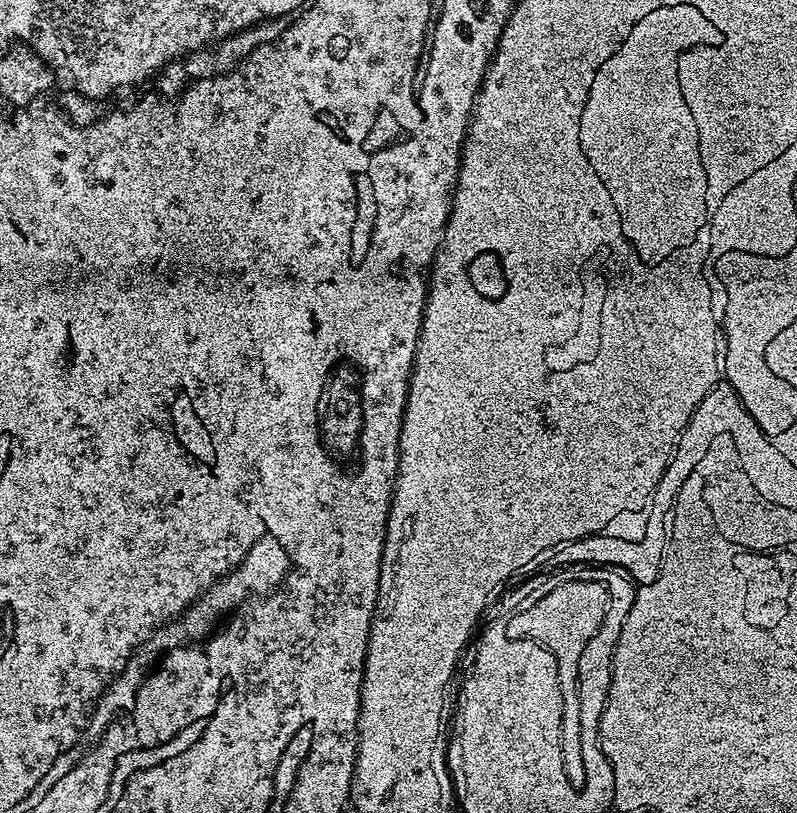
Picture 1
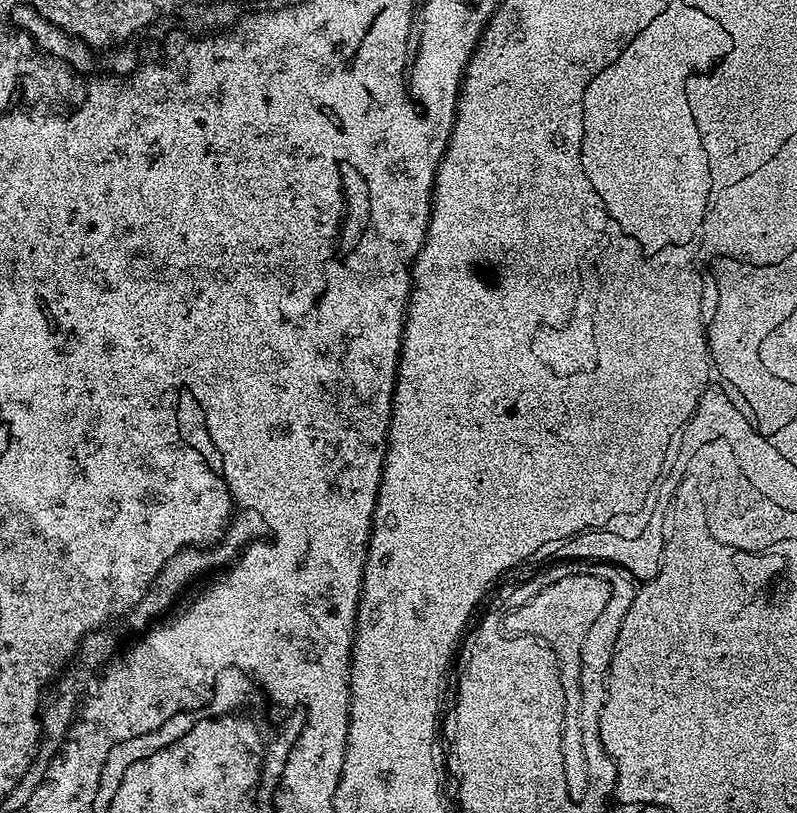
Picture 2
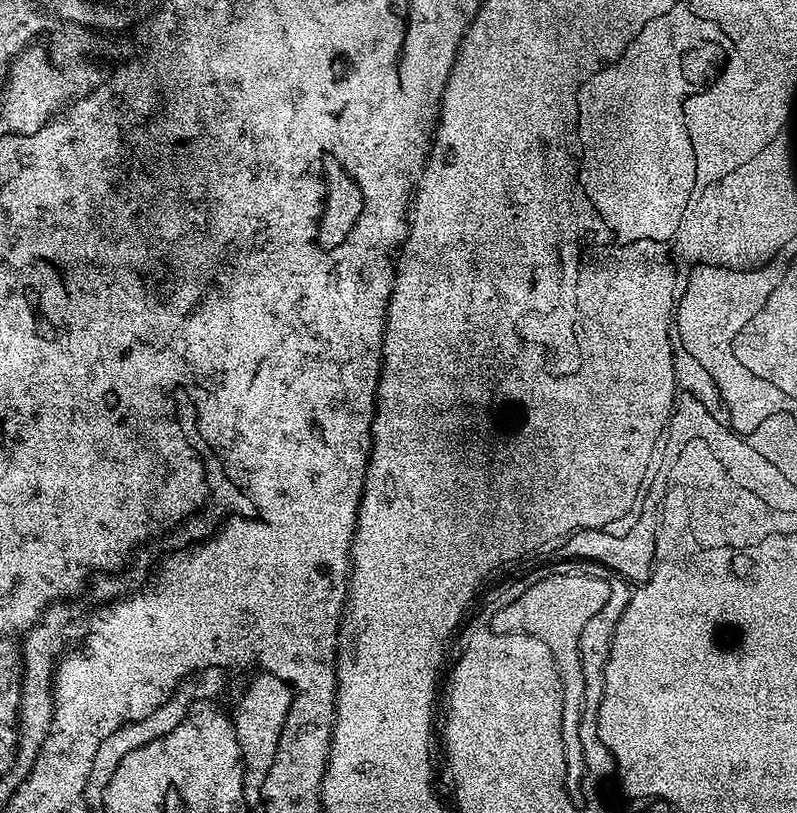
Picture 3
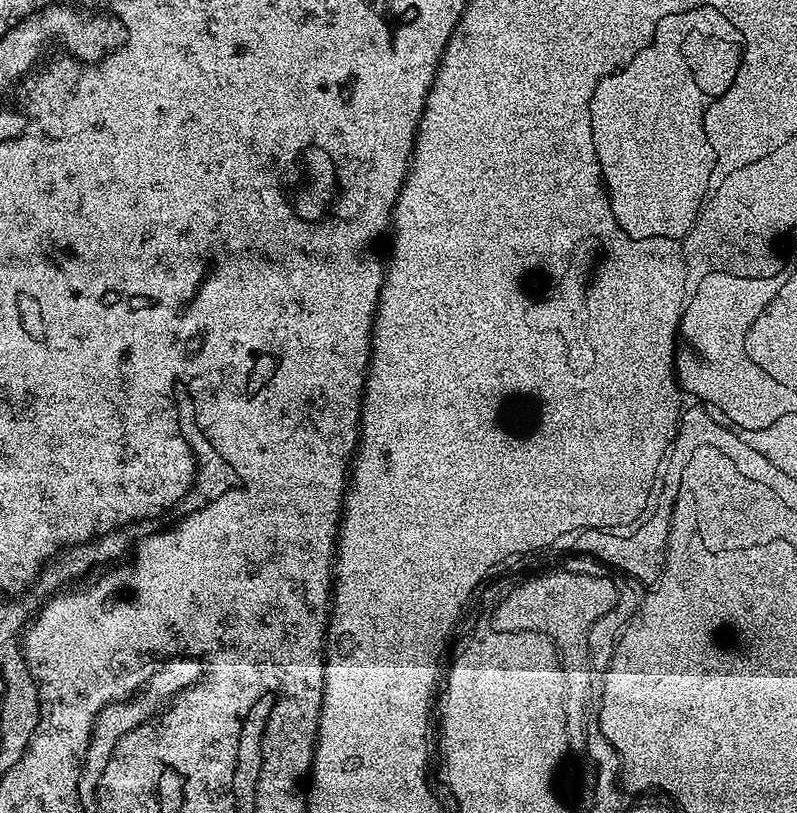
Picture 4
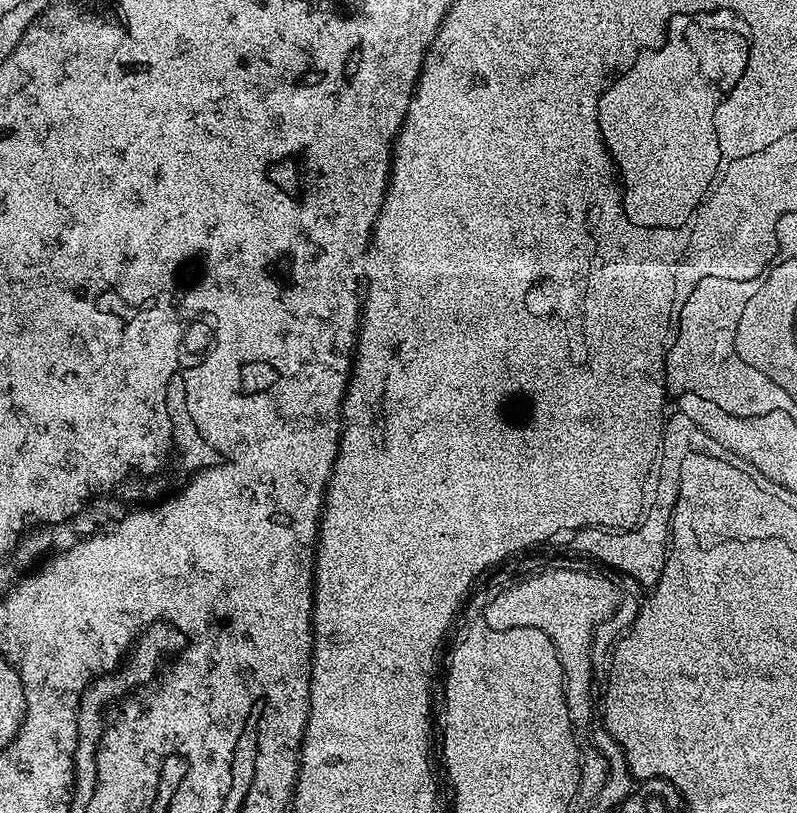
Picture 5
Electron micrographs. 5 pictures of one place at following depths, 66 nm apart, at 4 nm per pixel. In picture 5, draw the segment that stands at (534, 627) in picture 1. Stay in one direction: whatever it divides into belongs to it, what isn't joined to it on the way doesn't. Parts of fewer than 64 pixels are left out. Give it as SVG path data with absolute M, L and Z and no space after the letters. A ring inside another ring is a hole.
M552 568L549 572L538 573L537 576L525 575L516 581L514 591L507 595L493 595L489 604L479 609L478 615L490 628L508 628L508 626L528 624L528 626L544 628L544 632L550 634L548 640L556 640L564 668L566 668L566 676L570 682L568 684L570 706L572 706L574 716L578 718L578 720L572 718L572 722L576 724L576 728L580 728L578 734L584 734L585 730L592 728L588 725L588 720L594 714L594 708L592 708L592 680L594 681L592 639L598 626L602 626L602 622L606 622L606 618L610 618L610 614L614 614L614 610L620 607L621 599L622 592L619 592L604 576L595 576L592 572L579 572L576 568Z

